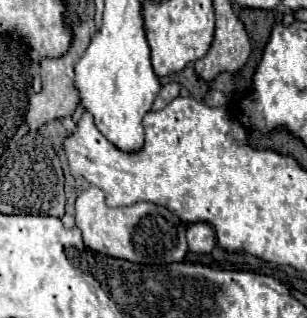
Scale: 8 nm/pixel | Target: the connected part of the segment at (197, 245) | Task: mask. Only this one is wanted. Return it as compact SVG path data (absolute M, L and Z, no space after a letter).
M192 223L186 229L186 237L188 237L188 247L194 253L210 253L216 245L216 237L214 231L208 223Z

